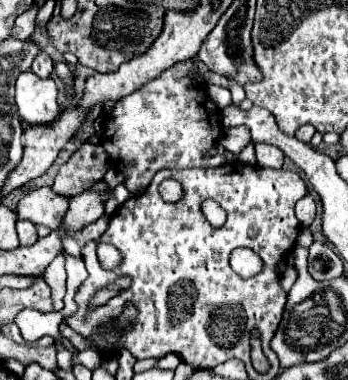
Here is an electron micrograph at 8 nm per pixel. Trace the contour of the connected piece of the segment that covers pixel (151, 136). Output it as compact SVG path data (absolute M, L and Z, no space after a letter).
M192 61L174 65L166 69L162 75L156 79L144 83L140 89L134 93L126 95L126 99L116 103L116 109L108 115L106 119L106 129L102 133L102 147L106 149L110 161L126 175L124 185L132 191L138 193L140 189L150 185L150 179L156 175L160 169L186 169L186 167L218 167L226 163L222 155L206 159L204 153L212 149L212 143L222 135L222 125L218 119L218 107L208 99L208 93L204 87L190 87L186 83L186 71L198 71L198 67Z

